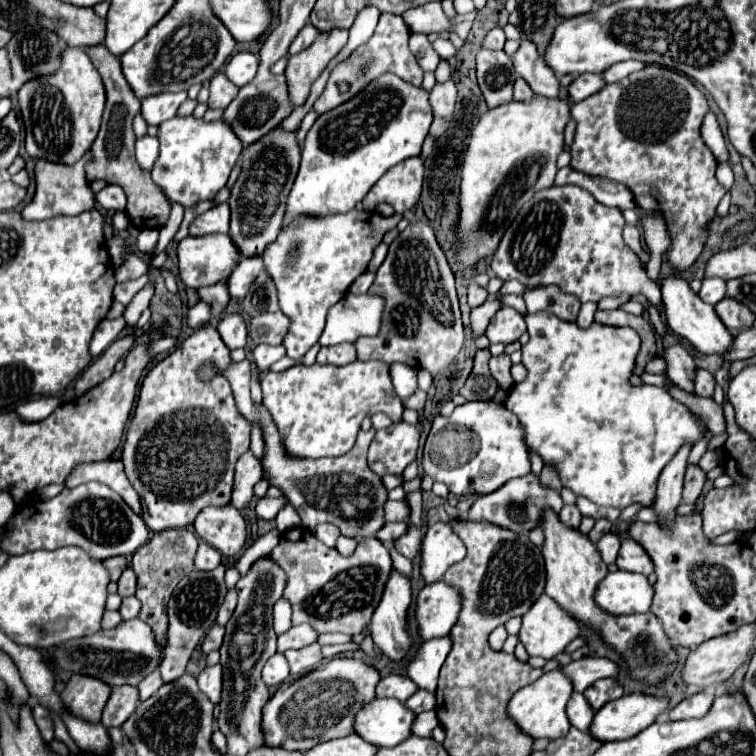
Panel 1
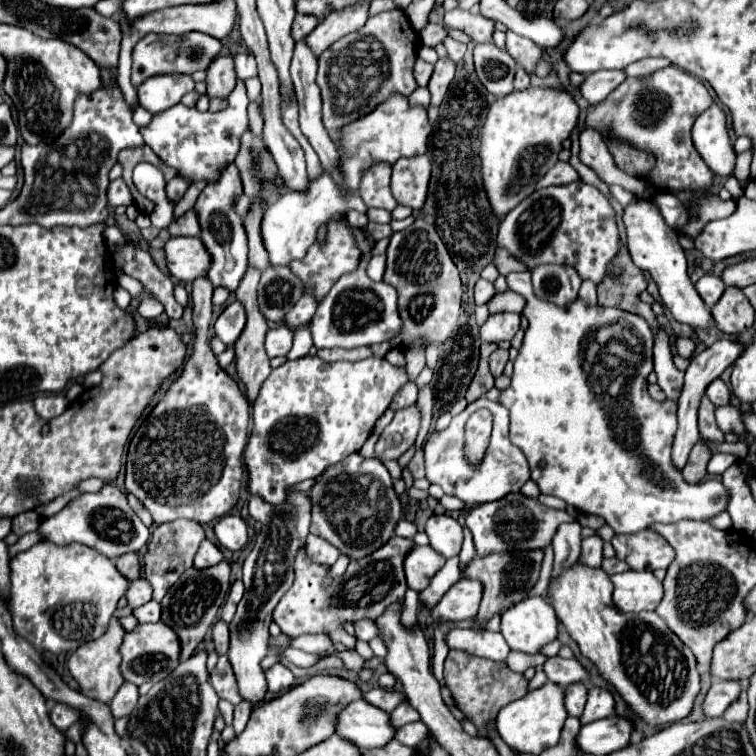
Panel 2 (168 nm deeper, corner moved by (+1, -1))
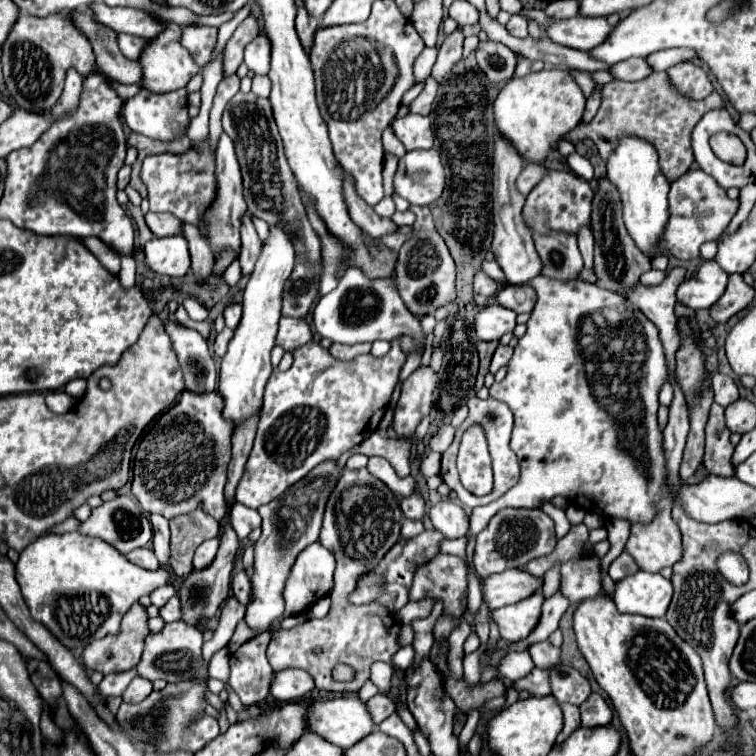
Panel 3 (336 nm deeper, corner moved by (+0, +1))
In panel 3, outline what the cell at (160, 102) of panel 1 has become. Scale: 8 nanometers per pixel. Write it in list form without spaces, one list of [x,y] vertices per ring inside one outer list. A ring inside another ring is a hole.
[[[164,21],[164,29],[154,39],[150,39],[148,45],[144,45],[140,61],[144,67],[142,85],[146,85],[146,89],[154,89],[156,93],[168,93],[168,89],[182,89],[200,71],[192,55],[180,43],[180,35],[182,35],[180,25],[172,21]]]

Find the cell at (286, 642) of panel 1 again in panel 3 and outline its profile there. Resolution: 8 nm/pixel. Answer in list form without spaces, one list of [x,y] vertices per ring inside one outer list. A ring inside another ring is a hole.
[[[374,663],[370,679],[378,687],[380,693],[390,693],[390,689],[392,689],[392,667],[388,663]]]

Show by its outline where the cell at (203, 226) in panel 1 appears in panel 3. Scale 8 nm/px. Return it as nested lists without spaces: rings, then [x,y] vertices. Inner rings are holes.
[[[148,211],[144,215],[148,229],[156,235],[156,237],[168,237],[168,235],[180,235],[182,229],[182,221],[178,221],[174,215],[170,213],[152,213]]]

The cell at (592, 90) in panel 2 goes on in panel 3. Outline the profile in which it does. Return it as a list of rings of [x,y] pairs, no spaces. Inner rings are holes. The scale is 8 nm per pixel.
[[[632,57],[632,59],[616,63],[610,71],[614,73],[616,79],[622,79],[622,81],[640,81],[640,79],[648,77],[654,69],[648,65],[646,57]]]

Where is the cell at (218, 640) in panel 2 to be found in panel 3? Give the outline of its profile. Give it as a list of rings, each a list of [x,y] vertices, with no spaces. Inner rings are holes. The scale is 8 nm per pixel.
[[[242,621],[242,623],[238,623],[238,629],[234,631],[234,637],[230,639],[230,645],[228,645],[228,649],[230,649],[230,653],[234,653],[234,649],[238,649],[242,643],[246,643],[246,641],[250,641],[252,639],[252,629],[250,627],[246,627],[246,623]]]

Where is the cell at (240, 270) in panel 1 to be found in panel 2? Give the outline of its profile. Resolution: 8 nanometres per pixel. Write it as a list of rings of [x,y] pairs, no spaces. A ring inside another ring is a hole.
[[[235,299],[231,305],[225,307],[225,311],[219,315],[219,319],[215,321],[213,329],[215,329],[215,335],[225,343],[225,345],[233,345],[239,335],[243,333],[245,329],[245,321],[247,321],[247,315],[245,315],[245,307],[239,299]]]

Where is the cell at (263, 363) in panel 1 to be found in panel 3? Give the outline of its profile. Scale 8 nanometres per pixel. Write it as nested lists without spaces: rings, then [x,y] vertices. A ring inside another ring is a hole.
[[[282,317],[280,319],[280,329],[276,337],[276,345],[284,347],[286,351],[294,351],[300,345],[306,345],[314,339],[310,325],[304,319],[294,319],[294,317]]]

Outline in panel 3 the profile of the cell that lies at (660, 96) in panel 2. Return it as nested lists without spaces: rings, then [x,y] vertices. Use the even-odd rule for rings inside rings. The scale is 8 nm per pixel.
[[[684,61],[684,63],[670,67],[668,75],[680,93],[686,93],[688,97],[694,97],[694,99],[702,99],[702,97],[710,95],[714,89],[706,71],[698,65],[694,65],[692,61]]]

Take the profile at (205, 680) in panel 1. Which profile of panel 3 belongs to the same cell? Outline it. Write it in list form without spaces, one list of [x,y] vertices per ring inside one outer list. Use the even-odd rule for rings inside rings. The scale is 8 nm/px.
[[[264,631],[230,655],[230,687],[238,693],[244,707],[260,703],[270,695],[274,669],[266,657],[268,643],[270,633]]]

